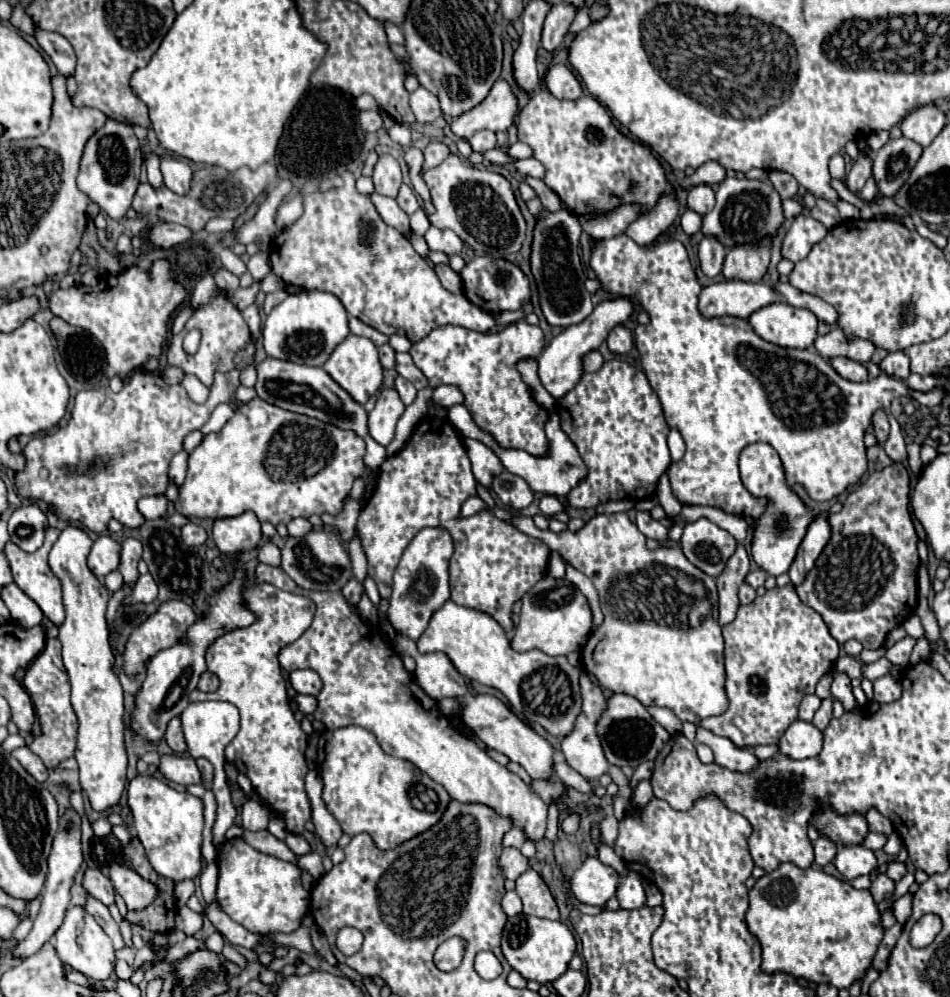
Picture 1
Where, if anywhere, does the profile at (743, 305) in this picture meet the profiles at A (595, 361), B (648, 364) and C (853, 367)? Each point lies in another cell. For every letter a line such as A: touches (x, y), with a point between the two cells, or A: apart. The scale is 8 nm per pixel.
A: apart
B: touches (715, 316)
C: apart

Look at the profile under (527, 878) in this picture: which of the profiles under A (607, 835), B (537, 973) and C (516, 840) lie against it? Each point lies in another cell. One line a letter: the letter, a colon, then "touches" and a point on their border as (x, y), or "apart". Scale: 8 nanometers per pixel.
A: apart
B: touches (539, 916)
C: apart

